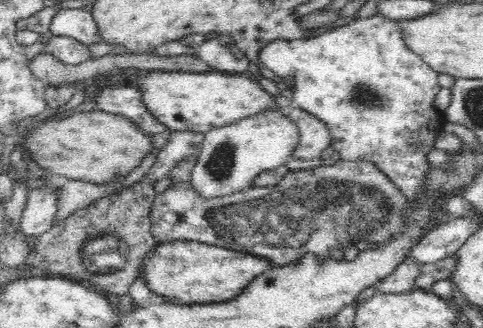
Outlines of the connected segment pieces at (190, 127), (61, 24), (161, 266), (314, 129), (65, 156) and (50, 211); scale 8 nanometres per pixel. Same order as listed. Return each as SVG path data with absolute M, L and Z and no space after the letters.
M146 71L137 78L142 91L144 105L171 132L200 132L206 135L214 128L260 115L265 111L276 111L276 100L260 85L257 77L223 71L210 72L166 72Z
M85 8L60 9L52 18L48 32L53 36L74 37L88 46L102 43L92 13Z
M176 240L158 244L143 260L139 275L147 282L148 288L165 302L182 305L210 304L240 296L256 276L274 266L272 261L252 253L236 252L195 241Z
M297 107L286 110L286 114L288 119L296 123L296 127L300 129L300 142L289 156L290 160L292 158L313 160L319 157L324 149L330 147L332 135L326 129L324 122Z
M96 108L90 112L72 111L52 120L47 117L45 123L34 134L26 134L22 144L34 161L47 172L92 184L107 184L121 177L127 177L130 172L137 170L144 158L154 150L151 136L145 134L132 120Z
M48 189L30 191L26 210L21 218L22 235L26 235L26 237L40 236L50 230L57 213L59 191L60 189L52 192Z

